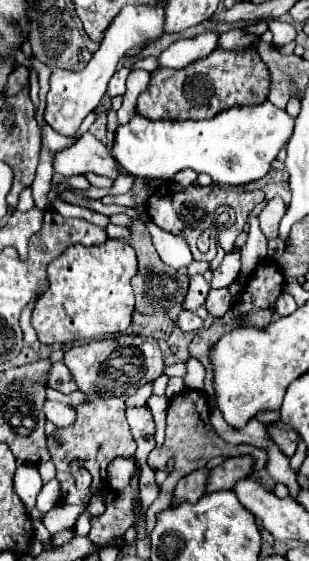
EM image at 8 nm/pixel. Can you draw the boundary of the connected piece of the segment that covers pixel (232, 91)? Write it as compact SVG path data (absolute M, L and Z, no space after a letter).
M214 49L208 57L182 69L158 67L148 89L138 97L138 113L146 119L210 119L236 105L258 105L268 99L270 71L256 49L222 51Z

